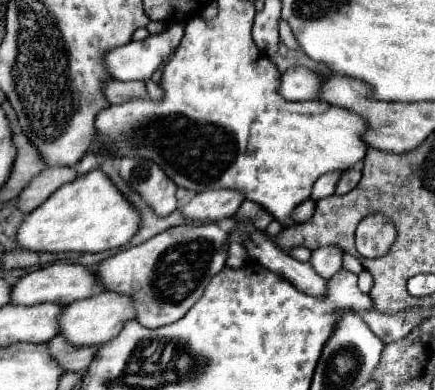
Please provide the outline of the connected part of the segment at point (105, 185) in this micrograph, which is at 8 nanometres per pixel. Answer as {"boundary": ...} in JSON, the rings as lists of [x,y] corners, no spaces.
{"boundary":[[[92,170],[58,188],[48,202],[32,210],[18,228],[16,242],[32,252],[104,252],[124,246],[138,232],[138,212],[108,176]]]}

